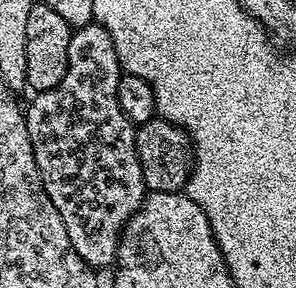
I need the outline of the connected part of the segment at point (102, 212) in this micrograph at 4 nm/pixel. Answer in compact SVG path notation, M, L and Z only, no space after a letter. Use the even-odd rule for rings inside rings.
M94 22L86 24L71 33L65 78L61 78L53 90L32 95L31 105L25 108L29 142L33 146L33 158L37 158L37 170L41 174L45 194L53 206L57 206L57 214L61 214L61 222L65 222L65 234L69 234L73 250L77 250L85 263L96 270L114 265L123 228L142 206L143 198L148 193L141 174L141 162L137 162L136 125L131 123L125 110L121 110L121 102L117 102L120 75L113 40L101 25Z

